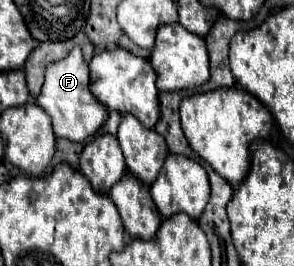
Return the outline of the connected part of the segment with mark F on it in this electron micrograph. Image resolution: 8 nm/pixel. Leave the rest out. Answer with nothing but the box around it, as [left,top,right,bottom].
[37,48,107,142]

